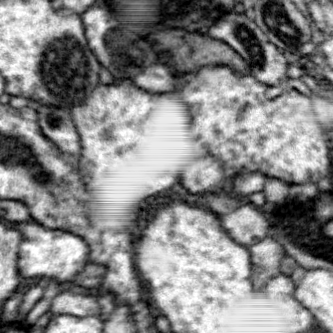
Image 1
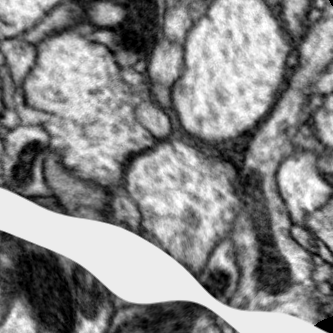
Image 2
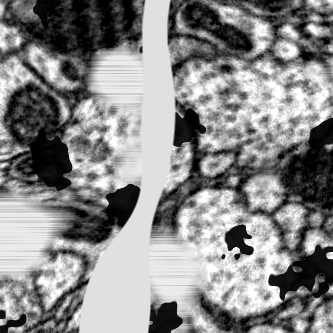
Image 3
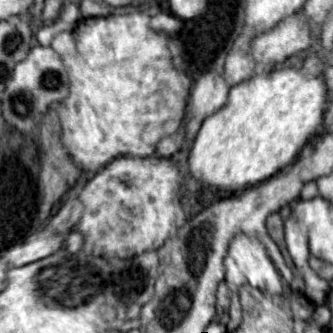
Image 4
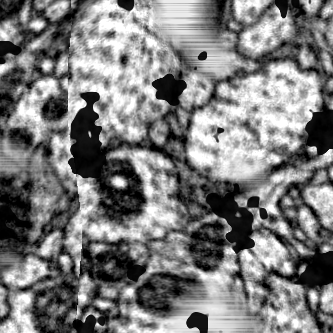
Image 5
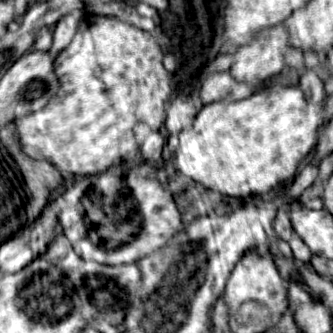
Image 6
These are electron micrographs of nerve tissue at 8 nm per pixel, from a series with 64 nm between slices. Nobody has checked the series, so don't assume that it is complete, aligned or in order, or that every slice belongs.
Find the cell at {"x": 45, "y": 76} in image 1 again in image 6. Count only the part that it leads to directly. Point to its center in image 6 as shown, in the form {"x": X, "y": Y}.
{"x": 33, "y": 321}

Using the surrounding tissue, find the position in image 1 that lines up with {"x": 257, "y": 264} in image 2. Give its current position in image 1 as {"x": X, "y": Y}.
{"x": 35, "y": 150}

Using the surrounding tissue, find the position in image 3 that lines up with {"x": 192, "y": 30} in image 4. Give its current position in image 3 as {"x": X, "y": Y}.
{"x": 322, "y": 164}

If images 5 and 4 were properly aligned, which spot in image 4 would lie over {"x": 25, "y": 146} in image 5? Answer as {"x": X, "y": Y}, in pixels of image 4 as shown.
{"x": 26, "y": 112}

